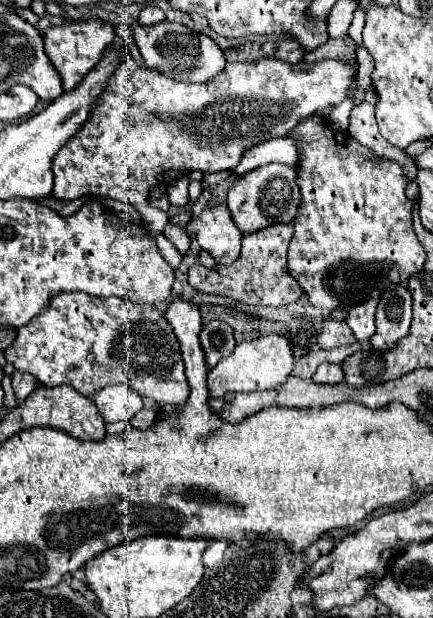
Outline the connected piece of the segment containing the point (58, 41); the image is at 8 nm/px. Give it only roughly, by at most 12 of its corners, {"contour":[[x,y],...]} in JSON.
{"contour":[[103,19],[65,21],[43,35],[71,91],[115,39]]}

